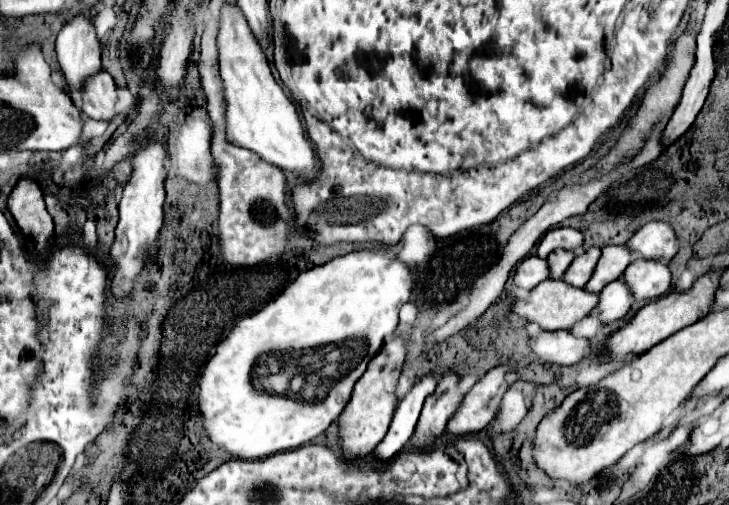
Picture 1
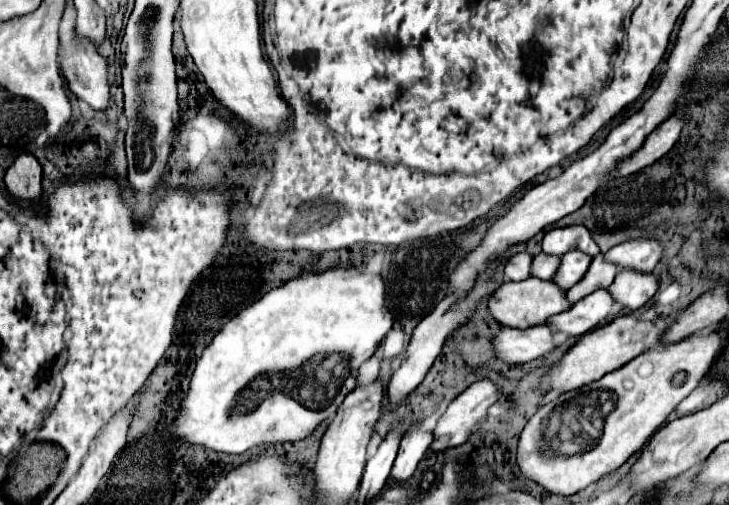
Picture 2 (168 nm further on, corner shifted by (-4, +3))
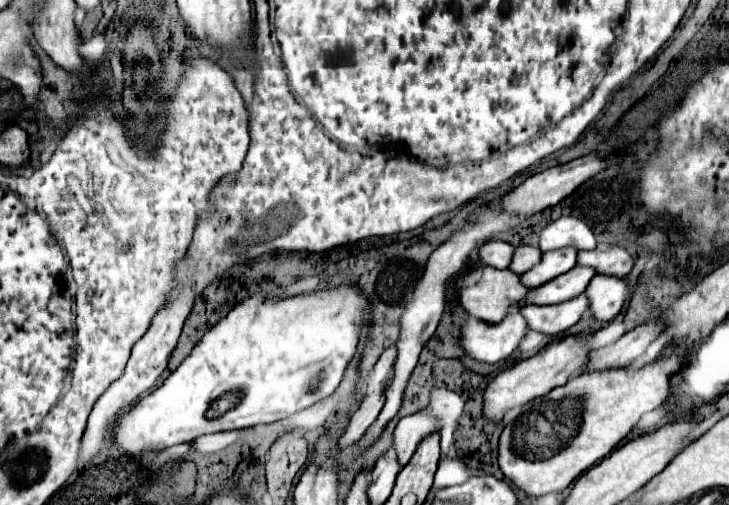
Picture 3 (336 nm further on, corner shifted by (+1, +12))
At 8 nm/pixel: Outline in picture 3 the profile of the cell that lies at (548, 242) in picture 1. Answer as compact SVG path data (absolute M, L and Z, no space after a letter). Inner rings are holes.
M563 216L551 222L541 232L539 248L543 252L559 250L559 248L577 248L577 250L591 250L595 248L595 236L589 226L573 216Z

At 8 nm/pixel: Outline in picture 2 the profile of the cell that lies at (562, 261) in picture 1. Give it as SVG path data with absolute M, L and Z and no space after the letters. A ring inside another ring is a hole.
M540 253L532 261L532 275L540 277L540 279L552 279L556 275L558 267L560 267L560 257L558 255Z

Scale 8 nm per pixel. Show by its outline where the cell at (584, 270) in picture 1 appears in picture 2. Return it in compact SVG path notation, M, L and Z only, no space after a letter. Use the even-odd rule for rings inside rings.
M580 251L564 253L560 269L554 275L554 283L560 285L562 289L574 287L586 275L586 271L590 267L590 261L592 261L592 257L588 257L586 253L580 253Z

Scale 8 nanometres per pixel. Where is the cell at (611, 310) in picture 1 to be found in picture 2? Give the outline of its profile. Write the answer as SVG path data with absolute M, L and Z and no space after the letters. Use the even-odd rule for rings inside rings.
M598 289L596 293L580 299L578 303L572 305L570 311L564 311L556 317L552 317L548 321L548 325L562 333L574 335L574 337L582 337L588 331L592 331L594 327L598 327L614 309L612 295L608 293L608 289Z

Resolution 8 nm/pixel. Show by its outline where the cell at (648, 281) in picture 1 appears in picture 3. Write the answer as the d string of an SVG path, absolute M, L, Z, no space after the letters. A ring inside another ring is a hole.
M593 276L585 294L591 300L589 304L591 316L599 322L611 322L619 314L623 302L627 300L629 288L623 278Z

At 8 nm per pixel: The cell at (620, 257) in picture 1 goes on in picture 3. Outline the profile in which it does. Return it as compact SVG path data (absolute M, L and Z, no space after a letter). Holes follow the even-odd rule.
M575 266L571 272L557 276L557 280L549 280L541 284L537 290L523 300L523 304L561 304L565 300L573 300L575 296L583 294L589 280L595 276L595 270L585 266Z

